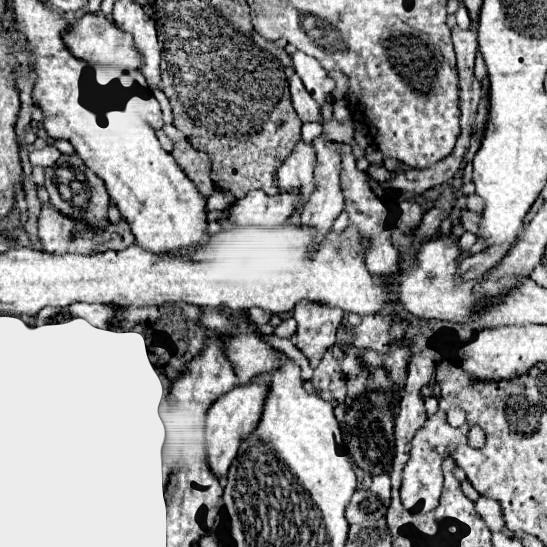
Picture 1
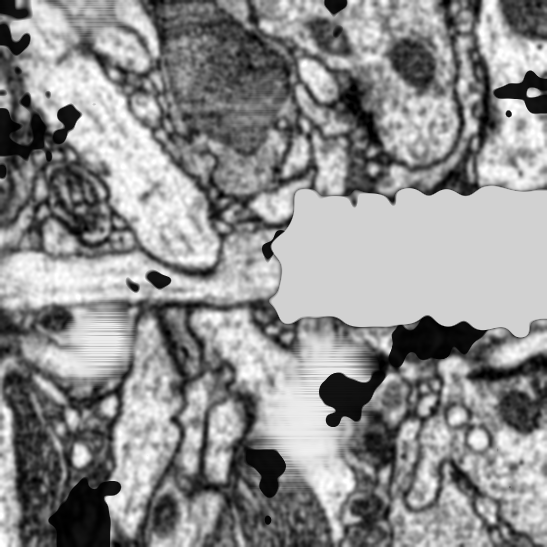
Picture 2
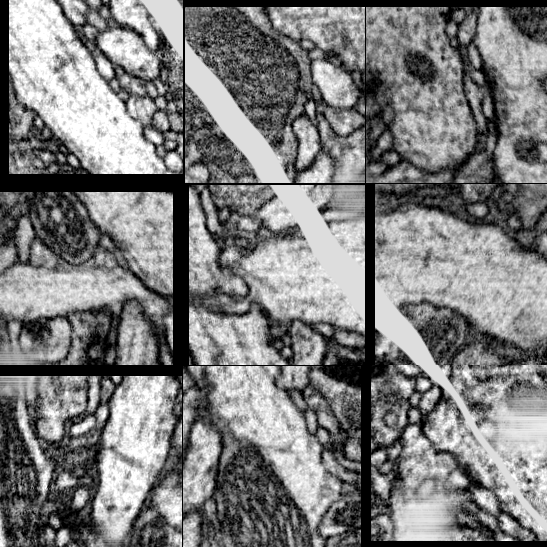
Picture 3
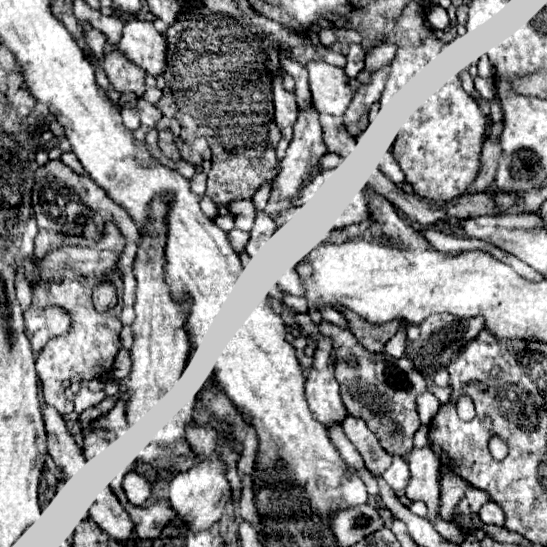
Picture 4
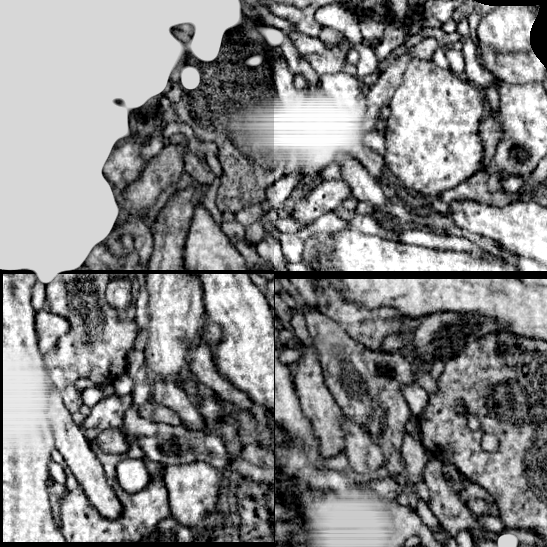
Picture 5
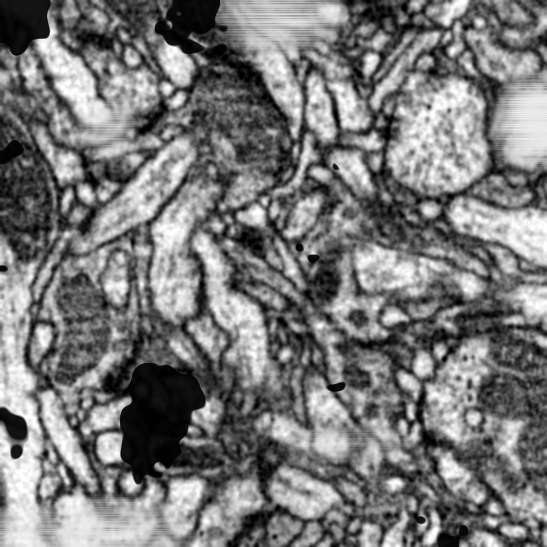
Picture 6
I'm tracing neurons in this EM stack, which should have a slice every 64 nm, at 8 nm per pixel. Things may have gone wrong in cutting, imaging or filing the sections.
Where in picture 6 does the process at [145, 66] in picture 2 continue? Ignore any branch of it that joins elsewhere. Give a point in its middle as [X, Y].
[176, 65]

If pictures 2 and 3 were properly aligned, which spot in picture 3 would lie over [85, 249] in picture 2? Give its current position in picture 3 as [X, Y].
[69, 262]

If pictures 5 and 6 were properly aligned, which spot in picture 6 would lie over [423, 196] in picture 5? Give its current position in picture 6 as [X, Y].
[423, 199]

